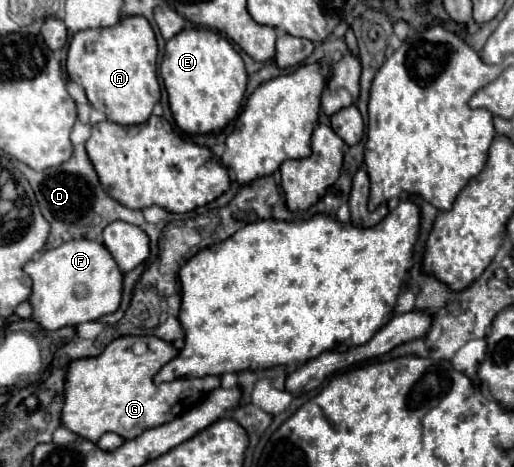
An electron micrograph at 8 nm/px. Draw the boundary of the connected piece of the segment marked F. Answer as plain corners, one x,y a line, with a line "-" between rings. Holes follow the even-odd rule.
73,239
55,249
41,253
39,259
33,259
23,265
23,271
31,277
31,297
29,303
33,307
31,319
43,331
55,331
61,327
75,327
87,321
95,321
103,315
117,311
121,303
123,291
123,273
115,267
111,255
99,241
89,239
-
75,283
83,283
87,287
87,295
77,299
73,293

